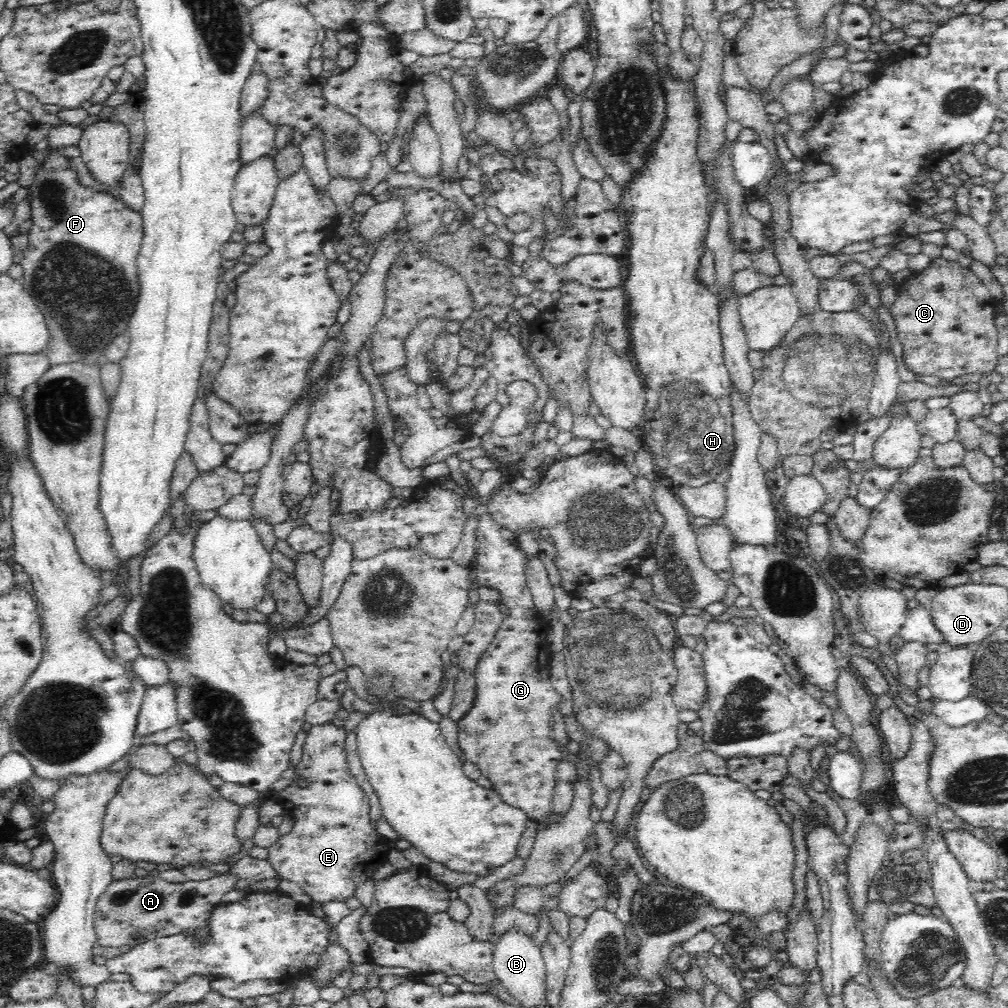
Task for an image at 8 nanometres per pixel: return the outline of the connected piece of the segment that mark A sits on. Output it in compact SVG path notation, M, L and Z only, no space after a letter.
M234 873L218 874L201 881L188 880L182 884L172 884L152 875L113 880L100 895L95 908L96 942L104 946L129 944L133 947L161 936L187 933L199 944L206 944L212 938L212 912L221 903L222 896L236 888L238 880L240 877Z

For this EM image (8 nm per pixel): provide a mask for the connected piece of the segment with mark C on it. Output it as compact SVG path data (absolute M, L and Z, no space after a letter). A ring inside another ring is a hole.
M939 257L925 272L911 274L897 289L899 295L890 314L910 371L952 381L978 371L986 376L994 370L999 360L995 327L999 303L972 270Z

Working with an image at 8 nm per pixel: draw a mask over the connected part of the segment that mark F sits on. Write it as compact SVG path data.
M48 147L45 150L44 160L29 186L33 225L21 263L24 276L20 279L23 288L47 317L48 329L52 333L51 348L47 353L51 366L102 358L104 346L127 330L139 292L136 257L144 236L140 213L126 208L118 196L80 186L75 172L67 168L73 158L62 155L63 149Z

